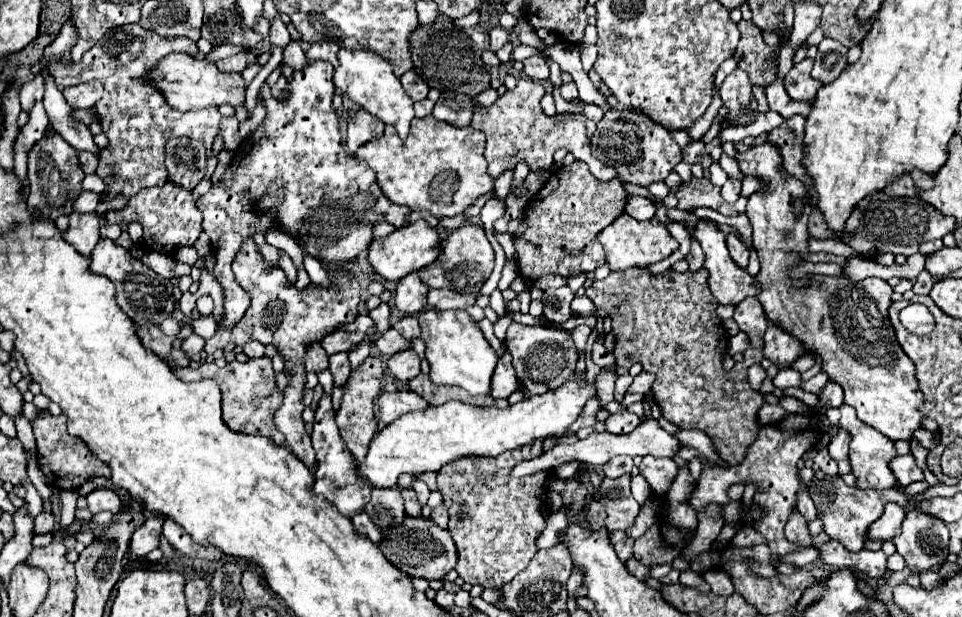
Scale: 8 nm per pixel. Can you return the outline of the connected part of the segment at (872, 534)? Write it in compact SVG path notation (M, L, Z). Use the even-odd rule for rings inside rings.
M889 503L885 507L885 513L869 527L867 539L893 539L901 533L901 523L905 519L905 511L897 503Z

